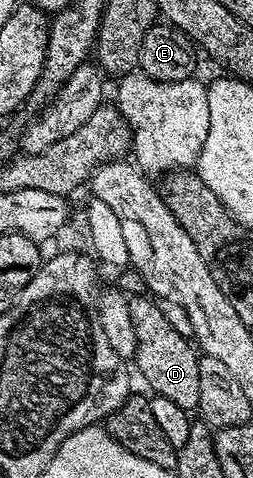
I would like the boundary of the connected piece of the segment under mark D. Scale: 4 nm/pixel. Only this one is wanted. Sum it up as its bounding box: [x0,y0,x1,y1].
[130,295,200,411]

